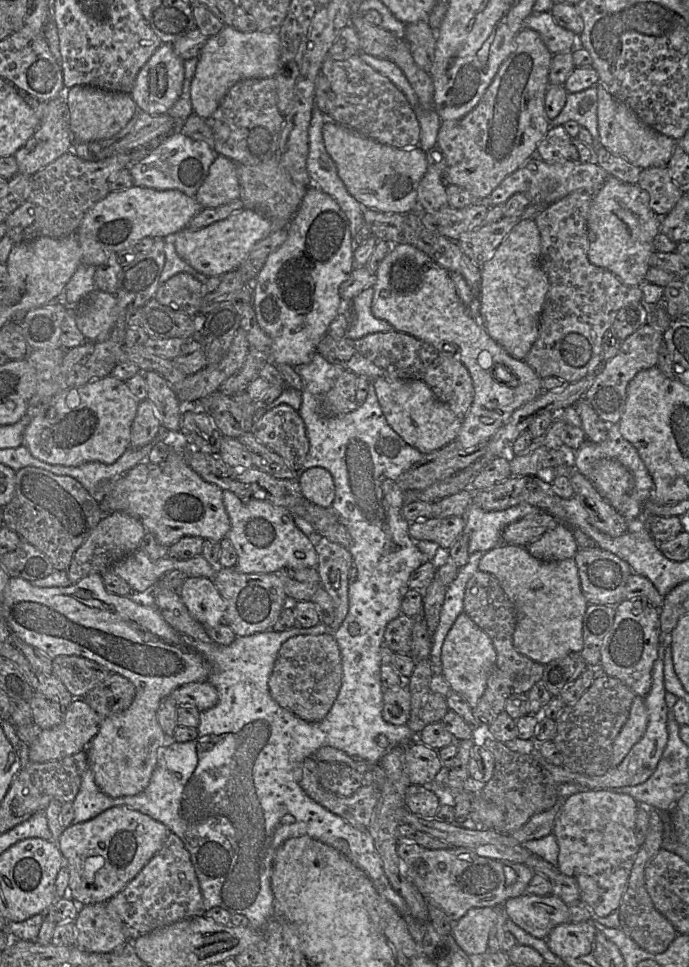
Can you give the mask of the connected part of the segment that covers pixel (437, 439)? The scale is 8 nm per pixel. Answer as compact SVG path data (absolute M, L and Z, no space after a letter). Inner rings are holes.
M379 377L373 386L387 423L408 445L427 454L455 441L463 418L439 401L425 382Z

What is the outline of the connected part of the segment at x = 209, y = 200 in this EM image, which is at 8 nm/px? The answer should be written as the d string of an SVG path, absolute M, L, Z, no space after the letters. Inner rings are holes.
M218 155L194 198L205 209L229 204L239 200L240 196L237 164L225 156Z

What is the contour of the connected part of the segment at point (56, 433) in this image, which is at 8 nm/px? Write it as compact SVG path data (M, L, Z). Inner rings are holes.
M110 374L67 388L54 395L50 403L27 409L31 420L24 430L22 445L35 458L52 465L112 464L130 446L130 430L138 402L124 381Z

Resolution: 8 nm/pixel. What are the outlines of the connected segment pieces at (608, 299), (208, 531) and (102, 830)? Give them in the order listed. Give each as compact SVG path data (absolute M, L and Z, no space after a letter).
M584 190L574 191L548 205L533 218L540 233L541 263L548 279L548 291L540 316L538 337L524 361L540 379L557 377L568 384L596 373L603 364L602 340L605 333L610 330L615 315L627 304L642 302L643 299L641 287L627 286L610 271L594 266L588 261L587 217L592 196Z
M173 450L162 464L148 469L145 463L140 462L107 483L112 484L107 490L101 488L98 496L103 513L122 511L137 518L161 545L169 547L185 536L220 542L231 528L223 502L223 490L206 482L186 463L184 454Z
M115 806L86 822L65 828L56 841L69 869L68 894L77 904L106 903L134 879L152 857L162 848L170 830L161 822L132 810L127 806Z

